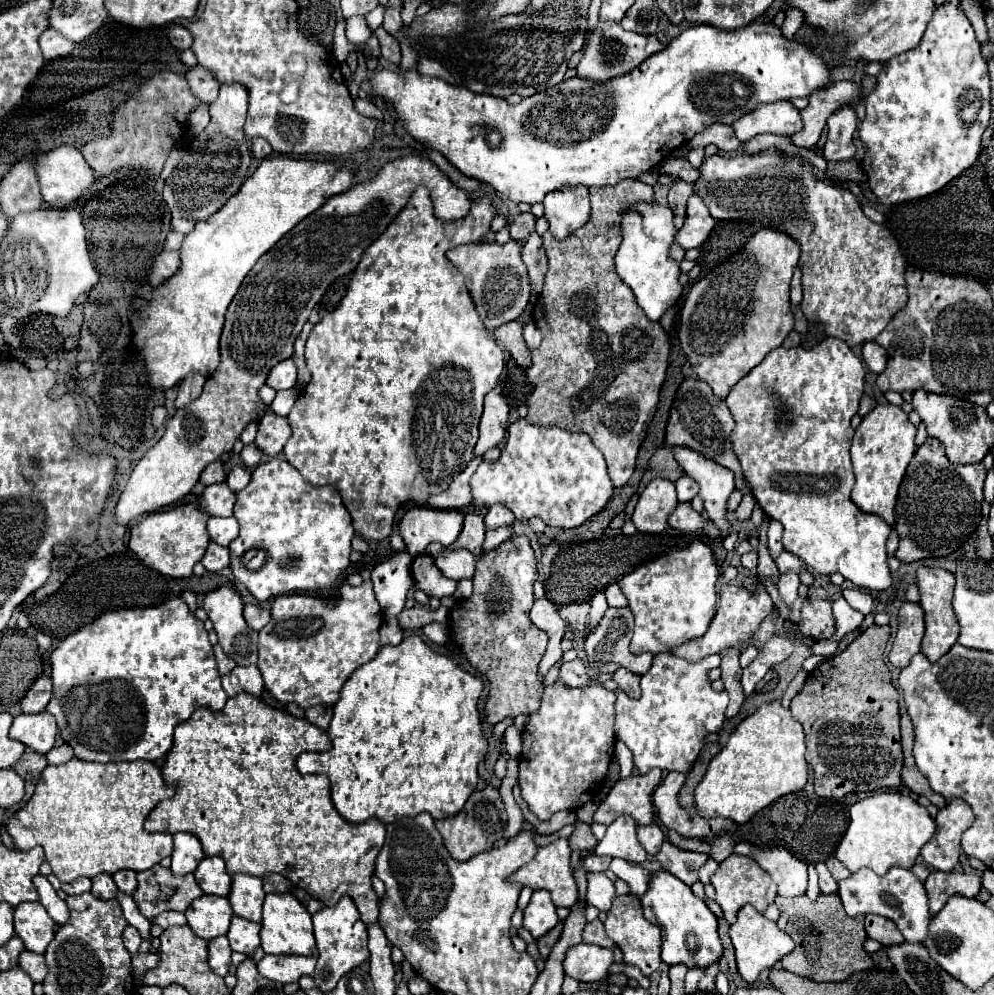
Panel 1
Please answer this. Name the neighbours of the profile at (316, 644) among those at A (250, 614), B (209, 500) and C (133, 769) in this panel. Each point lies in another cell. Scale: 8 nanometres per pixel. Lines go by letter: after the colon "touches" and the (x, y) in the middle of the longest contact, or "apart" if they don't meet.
A: touches (268, 622)
B: apart
C: apart

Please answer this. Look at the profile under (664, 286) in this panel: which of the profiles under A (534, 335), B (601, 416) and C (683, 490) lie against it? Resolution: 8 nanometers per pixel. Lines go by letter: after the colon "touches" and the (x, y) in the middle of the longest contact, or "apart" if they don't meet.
A: apart
B: touches (617, 271)
C: apart

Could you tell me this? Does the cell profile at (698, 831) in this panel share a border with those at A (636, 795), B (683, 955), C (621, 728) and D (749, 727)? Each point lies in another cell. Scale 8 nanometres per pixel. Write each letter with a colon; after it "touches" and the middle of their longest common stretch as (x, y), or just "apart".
A: touches (653, 794)
B: apart
C: touches (676, 771)
D: touches (714, 818)

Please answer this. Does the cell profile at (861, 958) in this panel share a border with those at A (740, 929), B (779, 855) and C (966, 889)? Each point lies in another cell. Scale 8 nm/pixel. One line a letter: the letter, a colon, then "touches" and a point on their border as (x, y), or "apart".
A: touches (791, 940)
B: touches (790, 896)
C: apart

